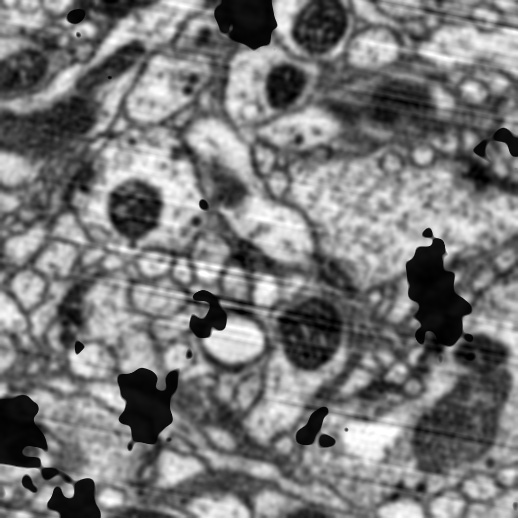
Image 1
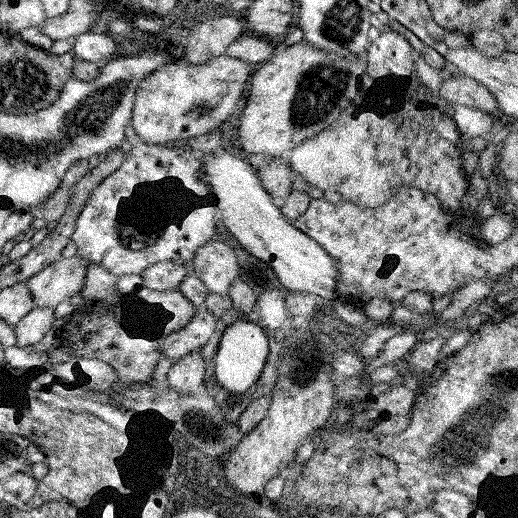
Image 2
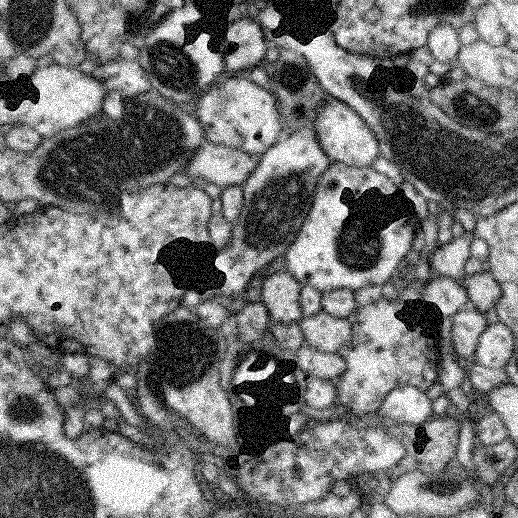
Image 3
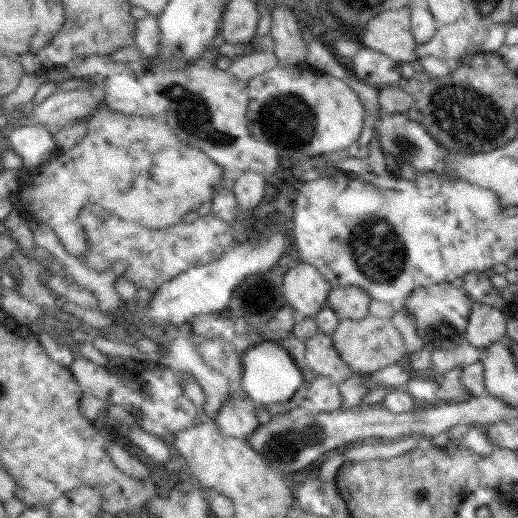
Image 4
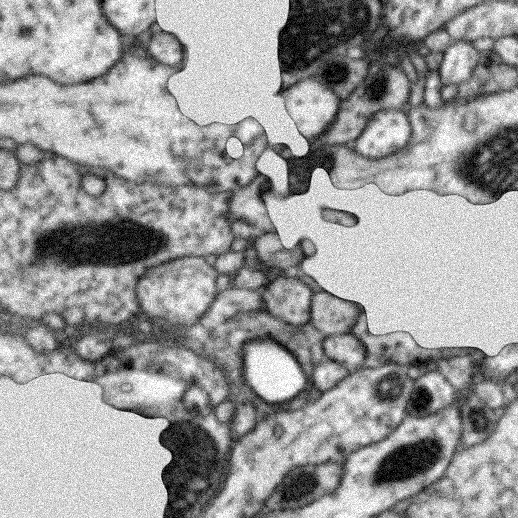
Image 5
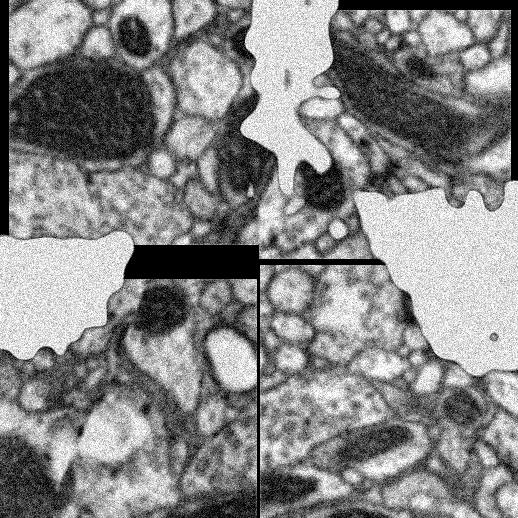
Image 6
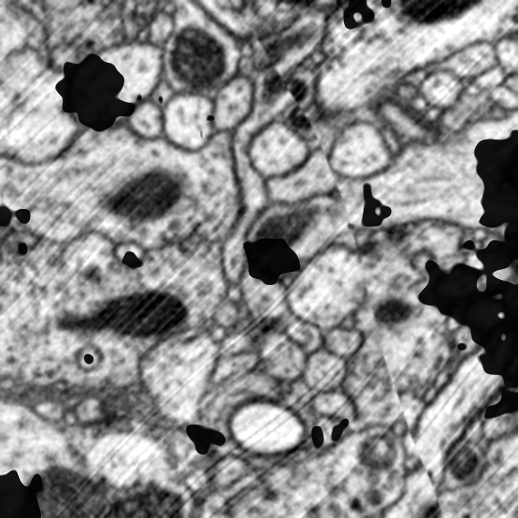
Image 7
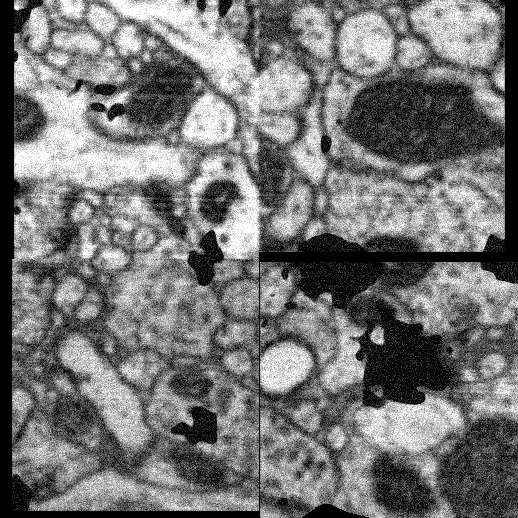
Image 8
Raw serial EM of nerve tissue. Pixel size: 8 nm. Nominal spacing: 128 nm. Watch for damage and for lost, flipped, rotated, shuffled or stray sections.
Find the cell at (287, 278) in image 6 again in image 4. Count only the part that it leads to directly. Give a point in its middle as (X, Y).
(373, 343)

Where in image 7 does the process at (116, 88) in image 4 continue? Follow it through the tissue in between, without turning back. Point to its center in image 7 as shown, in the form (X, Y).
(146, 118)

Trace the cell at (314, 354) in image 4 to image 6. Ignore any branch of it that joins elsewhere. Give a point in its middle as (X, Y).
(292, 329)

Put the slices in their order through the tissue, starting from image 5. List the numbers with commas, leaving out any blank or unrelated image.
5, 7, 8, 6, 3, 1, 2, 4

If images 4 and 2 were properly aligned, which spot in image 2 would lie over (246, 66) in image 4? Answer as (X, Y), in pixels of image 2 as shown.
(262, 39)

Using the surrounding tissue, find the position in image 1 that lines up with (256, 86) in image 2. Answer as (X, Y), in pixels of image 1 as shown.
(236, 66)

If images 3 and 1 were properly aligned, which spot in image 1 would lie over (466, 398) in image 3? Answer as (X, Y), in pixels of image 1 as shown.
(26, 363)

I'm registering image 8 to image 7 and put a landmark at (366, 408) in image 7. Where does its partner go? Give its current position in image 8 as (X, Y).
(198, 341)

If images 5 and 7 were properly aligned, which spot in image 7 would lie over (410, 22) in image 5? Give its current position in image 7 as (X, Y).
(371, 48)

